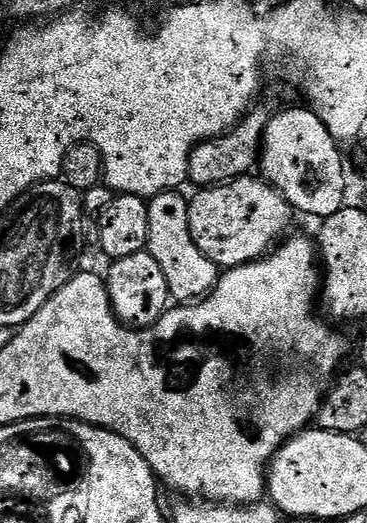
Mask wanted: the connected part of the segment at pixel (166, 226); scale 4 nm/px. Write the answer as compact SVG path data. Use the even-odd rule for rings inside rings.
M166 190L149 199L150 207L150 245L148 253L164 268L164 276L168 280L170 297L174 300L202 300L213 291L218 284L220 267L215 262L208 260L204 252L192 240L192 232L188 224L190 203L187 195L182 195L178 190Z

